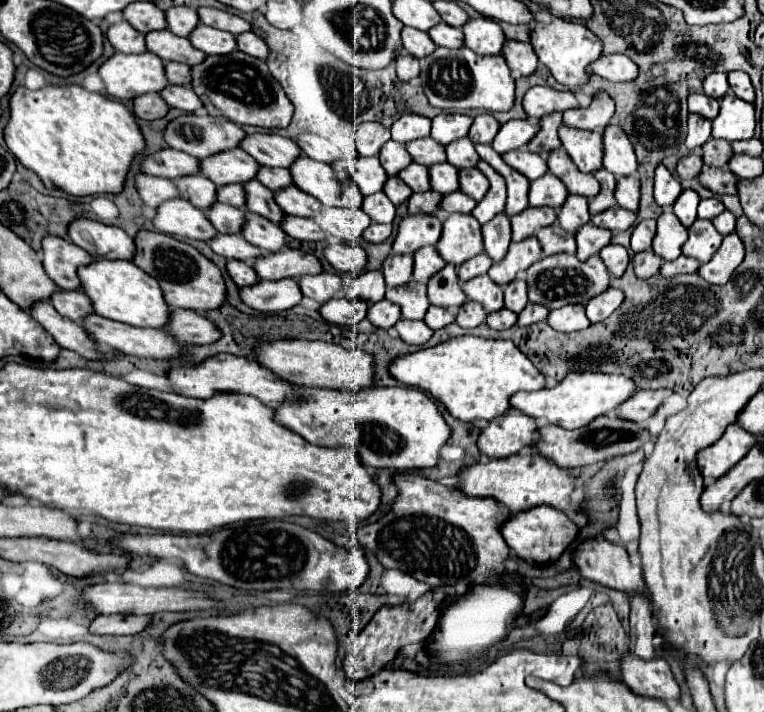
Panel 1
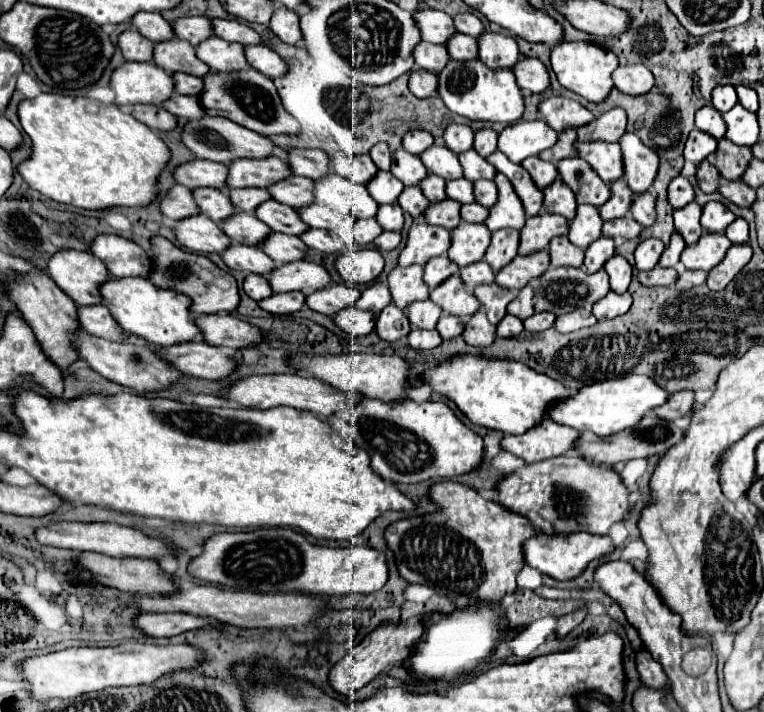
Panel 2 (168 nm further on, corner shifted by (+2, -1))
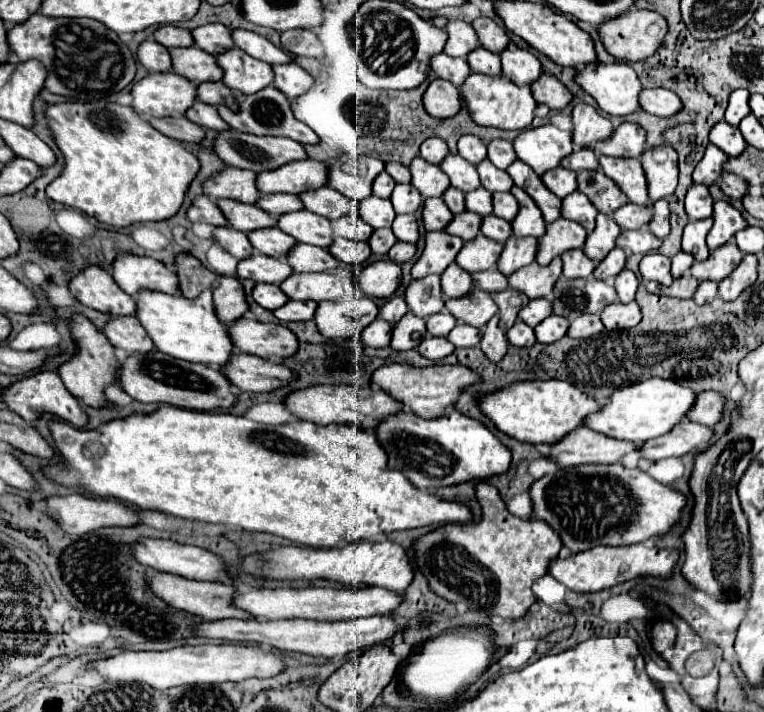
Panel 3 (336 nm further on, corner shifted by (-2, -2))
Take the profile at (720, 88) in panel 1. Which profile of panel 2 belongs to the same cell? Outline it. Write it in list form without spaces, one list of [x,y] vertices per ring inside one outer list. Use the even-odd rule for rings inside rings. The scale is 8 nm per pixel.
[[[718,85],[714,87],[712,91],[712,105],[720,111],[720,113],[726,113],[728,109],[732,109],[732,105],[736,105],[738,97],[736,97],[736,91],[732,85]]]

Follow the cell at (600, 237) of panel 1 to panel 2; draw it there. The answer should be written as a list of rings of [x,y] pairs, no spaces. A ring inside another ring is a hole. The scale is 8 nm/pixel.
[[[600,237],[598,241],[592,241],[592,245],[586,249],[584,267],[588,273],[594,273],[602,269],[602,265],[614,255],[614,241],[608,237]]]

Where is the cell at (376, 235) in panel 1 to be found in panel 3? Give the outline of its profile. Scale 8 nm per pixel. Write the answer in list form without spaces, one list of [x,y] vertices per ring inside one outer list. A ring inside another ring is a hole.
[[[396,242],[396,244],[392,246],[392,250],[388,252],[388,258],[390,258],[392,262],[402,264],[402,262],[408,262],[414,254],[416,254],[416,246],[414,246],[414,244],[408,244],[408,242]]]

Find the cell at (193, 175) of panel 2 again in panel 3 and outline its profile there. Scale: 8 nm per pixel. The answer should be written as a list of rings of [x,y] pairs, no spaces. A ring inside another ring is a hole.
[[[226,168],[204,182],[204,192],[210,198],[230,198],[244,204],[256,204],[260,192],[256,188],[256,174],[252,170]]]

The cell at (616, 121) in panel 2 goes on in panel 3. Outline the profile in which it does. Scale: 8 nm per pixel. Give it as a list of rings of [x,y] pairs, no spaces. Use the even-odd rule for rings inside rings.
[[[624,122],[618,126],[608,138],[608,142],[600,142],[596,146],[596,154],[606,154],[614,158],[640,158],[646,150],[646,132],[632,122]]]

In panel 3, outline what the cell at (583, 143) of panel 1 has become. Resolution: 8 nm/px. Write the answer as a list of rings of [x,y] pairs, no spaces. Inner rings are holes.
[[[602,156],[600,166],[608,178],[612,178],[624,194],[638,206],[652,206],[648,198],[648,184],[640,160],[636,158],[610,158]]]

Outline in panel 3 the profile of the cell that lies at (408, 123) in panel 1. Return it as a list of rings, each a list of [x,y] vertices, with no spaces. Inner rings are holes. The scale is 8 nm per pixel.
[[[428,138],[420,146],[420,156],[424,160],[428,160],[430,164],[436,164],[438,166],[448,156],[448,146],[440,138]]]

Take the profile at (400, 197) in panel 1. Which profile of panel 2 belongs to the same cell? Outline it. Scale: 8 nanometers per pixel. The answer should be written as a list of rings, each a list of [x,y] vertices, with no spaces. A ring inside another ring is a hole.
[[[404,187],[404,191],[398,195],[396,203],[404,211],[408,211],[414,219],[418,219],[420,213],[428,207],[428,199],[420,193],[420,187]]]

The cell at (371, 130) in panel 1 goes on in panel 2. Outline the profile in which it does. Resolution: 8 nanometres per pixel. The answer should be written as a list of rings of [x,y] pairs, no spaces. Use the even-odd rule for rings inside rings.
[[[376,143],[370,149],[370,157],[378,169],[384,169],[384,171],[390,169],[390,151],[388,151],[386,143]]]

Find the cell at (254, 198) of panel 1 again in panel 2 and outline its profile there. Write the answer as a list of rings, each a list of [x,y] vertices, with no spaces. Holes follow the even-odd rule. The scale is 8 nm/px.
[[[268,199],[256,209],[256,217],[266,223],[272,231],[280,231],[286,235],[300,235],[308,225],[304,225],[290,205],[282,205],[276,199]]]

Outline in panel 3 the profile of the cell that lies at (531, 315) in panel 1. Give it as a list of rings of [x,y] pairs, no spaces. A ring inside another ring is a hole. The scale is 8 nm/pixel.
[[[552,314],[540,326],[536,326],[534,332],[536,332],[536,338],[540,344],[552,344],[552,342],[558,342],[560,338],[566,336],[568,326],[570,326],[568,318],[560,318],[560,316]]]

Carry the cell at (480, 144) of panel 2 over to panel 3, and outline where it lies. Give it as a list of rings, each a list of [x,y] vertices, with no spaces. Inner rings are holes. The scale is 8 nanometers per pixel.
[[[492,140],[488,144],[488,160],[500,168],[500,170],[506,170],[514,160],[518,160],[516,152],[514,152],[514,146],[512,142],[508,140]]]

